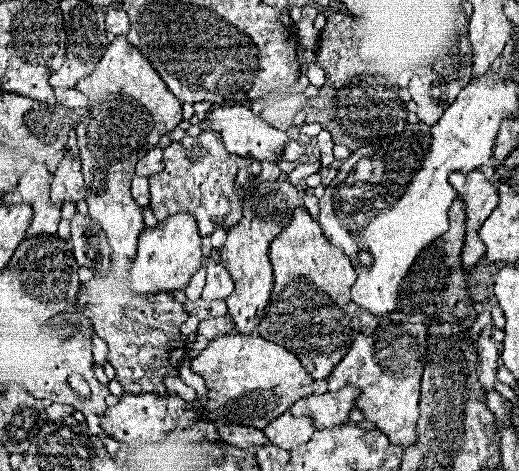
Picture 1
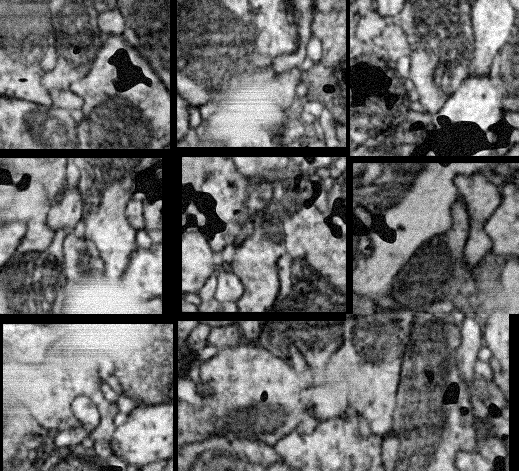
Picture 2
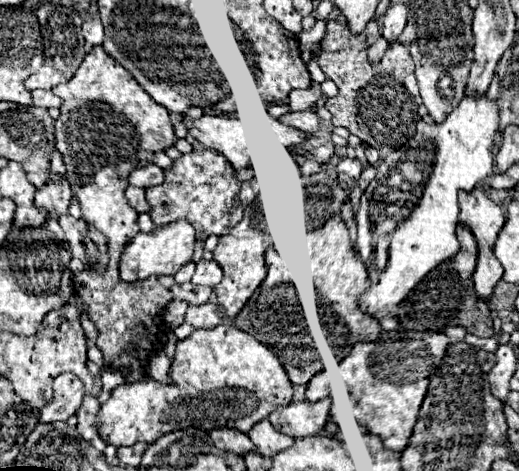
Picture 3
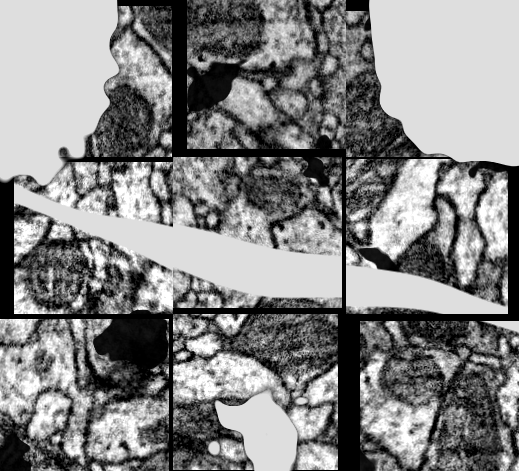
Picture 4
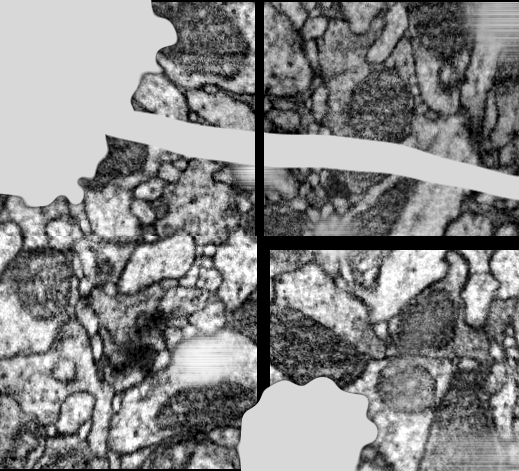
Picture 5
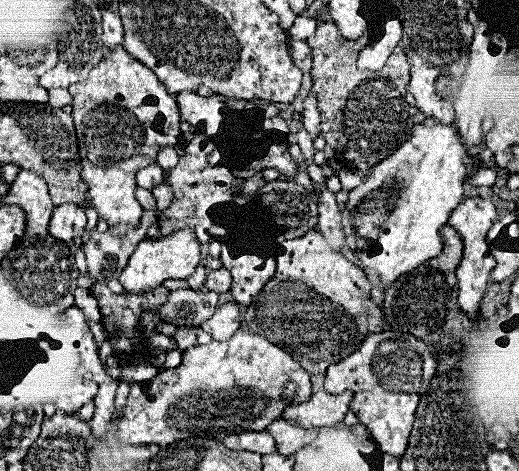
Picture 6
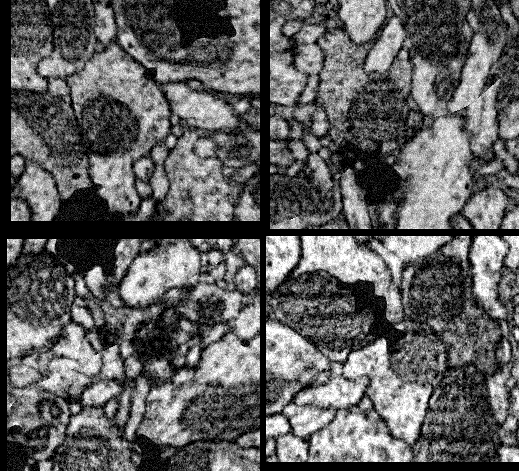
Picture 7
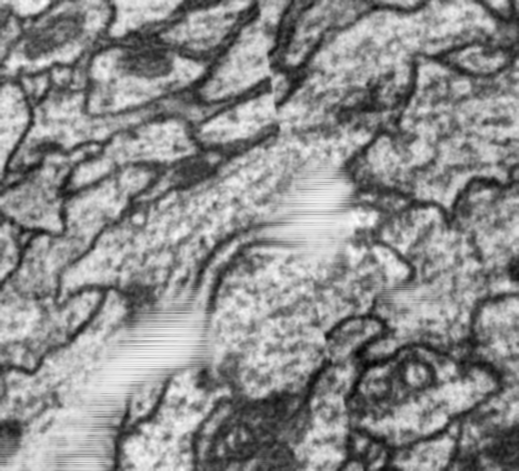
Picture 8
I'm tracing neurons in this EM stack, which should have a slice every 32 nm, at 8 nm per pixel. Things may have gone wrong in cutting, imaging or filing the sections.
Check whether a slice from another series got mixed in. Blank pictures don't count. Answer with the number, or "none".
8

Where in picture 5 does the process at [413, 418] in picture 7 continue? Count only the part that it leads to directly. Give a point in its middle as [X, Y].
[396, 396]

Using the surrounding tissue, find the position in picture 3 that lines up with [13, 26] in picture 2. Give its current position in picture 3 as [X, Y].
[1, 33]

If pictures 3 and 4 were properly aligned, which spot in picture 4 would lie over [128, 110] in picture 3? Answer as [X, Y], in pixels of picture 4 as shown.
[148, 90]

